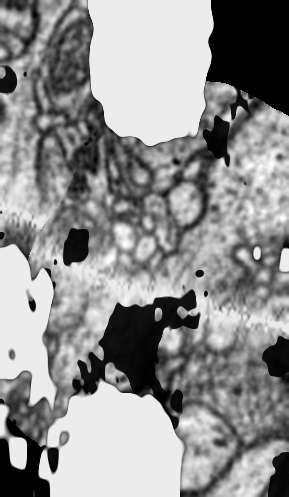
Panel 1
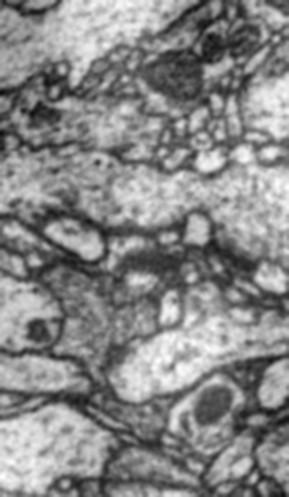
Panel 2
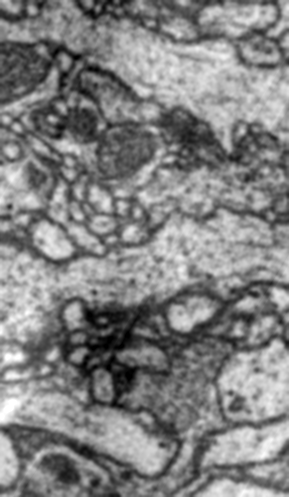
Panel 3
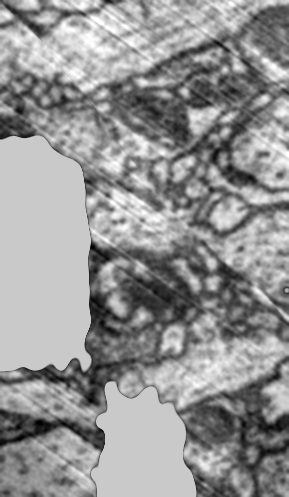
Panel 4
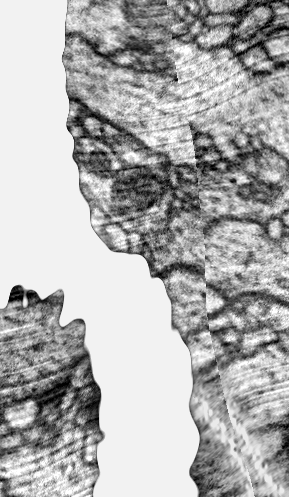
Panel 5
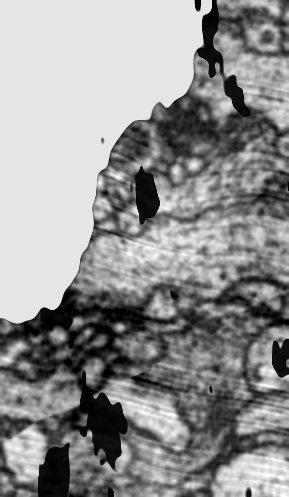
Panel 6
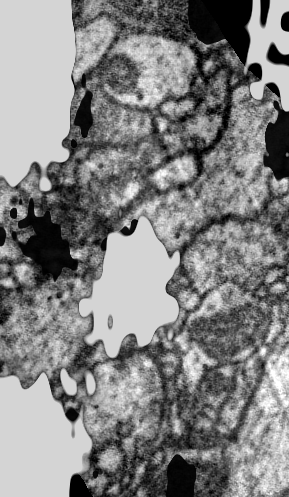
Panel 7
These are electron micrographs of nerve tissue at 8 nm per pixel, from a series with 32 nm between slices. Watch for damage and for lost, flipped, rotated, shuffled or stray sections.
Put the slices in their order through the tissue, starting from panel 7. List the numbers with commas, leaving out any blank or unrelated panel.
7, 4, 5, 2, 3, 1, 6

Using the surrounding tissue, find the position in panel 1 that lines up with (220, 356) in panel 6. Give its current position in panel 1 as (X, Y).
(224, 387)

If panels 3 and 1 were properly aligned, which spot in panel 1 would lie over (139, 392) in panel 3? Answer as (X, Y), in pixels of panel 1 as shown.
(261, 341)

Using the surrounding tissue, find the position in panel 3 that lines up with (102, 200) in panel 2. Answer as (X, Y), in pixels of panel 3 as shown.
(165, 277)

